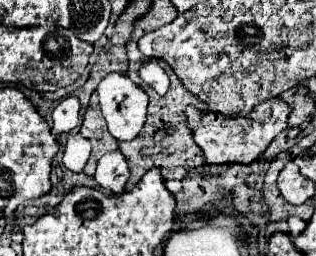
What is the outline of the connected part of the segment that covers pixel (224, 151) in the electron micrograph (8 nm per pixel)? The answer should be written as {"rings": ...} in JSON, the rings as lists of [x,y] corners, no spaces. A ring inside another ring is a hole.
{"rings":[[[275,97],[263,101],[251,109],[247,117],[225,117],[219,113],[203,113],[199,109],[187,109],[187,125],[193,133],[195,143],[203,149],[207,163],[243,163],[249,165],[259,159],[259,155],[269,147],[269,143],[287,129],[287,117],[291,105]]]}

